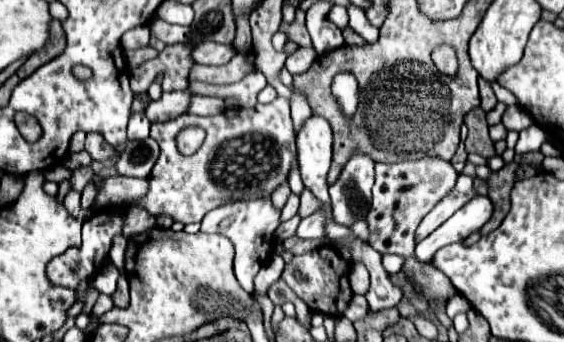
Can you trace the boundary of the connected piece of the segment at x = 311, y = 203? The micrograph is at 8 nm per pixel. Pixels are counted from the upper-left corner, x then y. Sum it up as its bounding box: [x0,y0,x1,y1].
[298,190,320,218]

